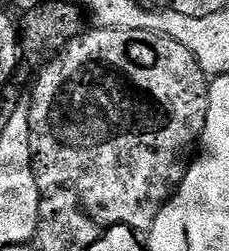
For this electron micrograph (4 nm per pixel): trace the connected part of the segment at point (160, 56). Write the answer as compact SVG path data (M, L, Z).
M86 29L71 44L40 67L37 83L33 86L33 95L28 95L27 109L31 126L31 156L33 171L38 182L45 188L68 188L77 193L81 208L102 227L127 225L136 232L147 232L155 224L159 212L177 192L185 174L189 171L189 163L195 154L195 147L201 137L201 129L205 126L205 105L209 99L210 79L201 71L198 58L191 56L183 44L171 40L165 34L155 32L131 32L130 30L98 30Z

